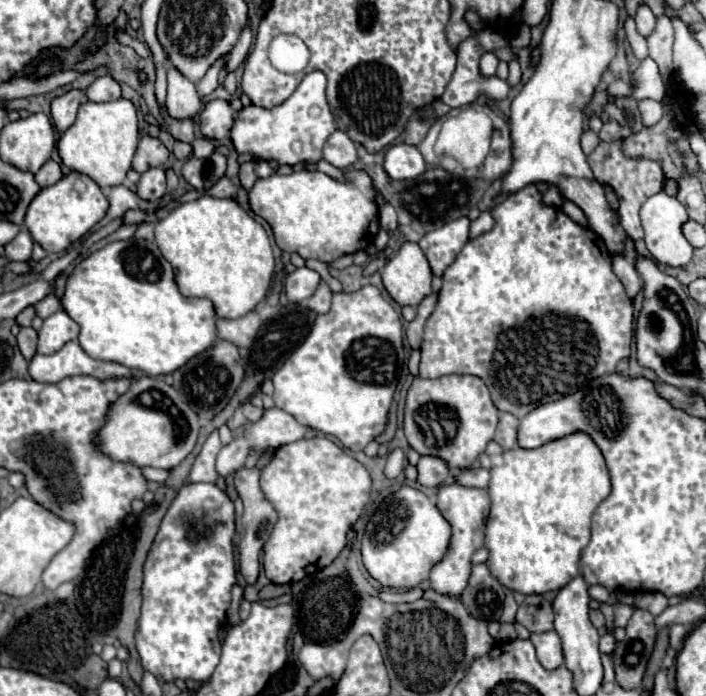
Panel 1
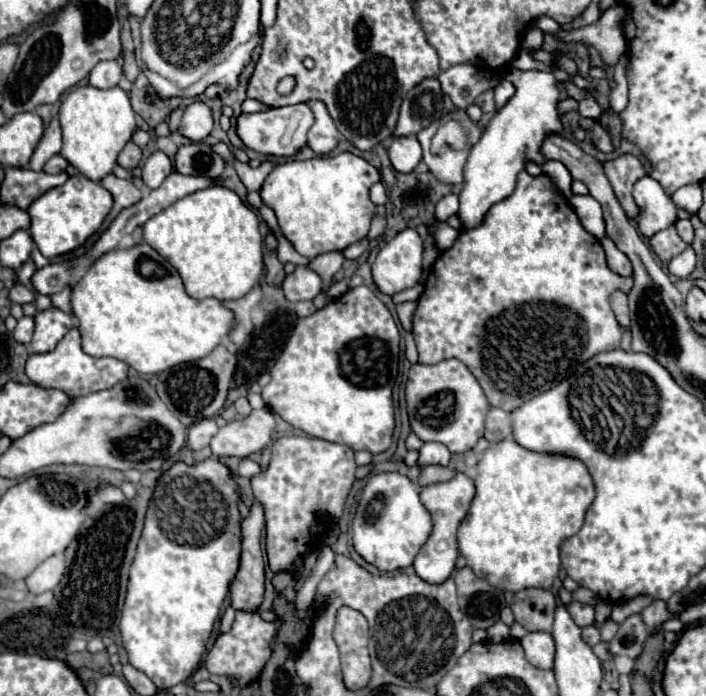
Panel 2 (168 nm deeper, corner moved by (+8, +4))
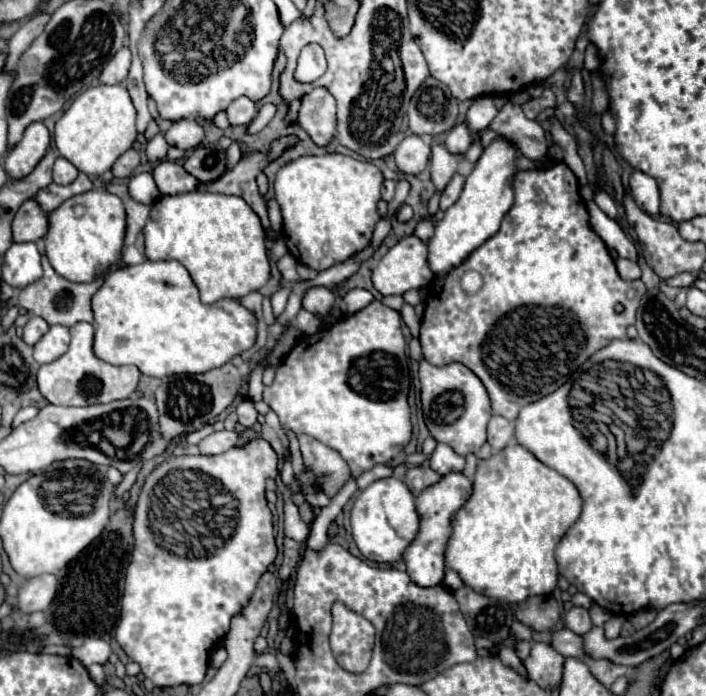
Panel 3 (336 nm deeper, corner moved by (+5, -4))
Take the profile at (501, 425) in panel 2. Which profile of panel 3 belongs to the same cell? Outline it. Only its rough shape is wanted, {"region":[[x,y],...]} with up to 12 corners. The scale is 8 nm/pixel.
{"region":[[493,415],[487,443],[501,451],[513,441],[515,425]]}

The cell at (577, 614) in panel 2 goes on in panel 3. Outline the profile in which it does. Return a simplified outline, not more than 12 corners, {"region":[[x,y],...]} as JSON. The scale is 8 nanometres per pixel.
{"region":[[571,607],[565,625],[577,635],[593,627],[589,611]]}

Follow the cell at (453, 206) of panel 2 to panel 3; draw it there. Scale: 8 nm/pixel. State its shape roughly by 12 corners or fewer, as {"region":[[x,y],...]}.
{"region":[[451,177],[441,193],[443,211],[459,199],[465,177]]}

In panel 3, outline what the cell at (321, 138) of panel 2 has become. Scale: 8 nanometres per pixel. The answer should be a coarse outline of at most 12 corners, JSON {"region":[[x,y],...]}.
{"region":[[325,87],[303,97],[299,123],[317,145],[335,137],[335,99]]}

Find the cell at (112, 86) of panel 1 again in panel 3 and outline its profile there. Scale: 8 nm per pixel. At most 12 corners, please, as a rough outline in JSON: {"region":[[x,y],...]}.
{"region":[[129,47],[119,49],[101,71],[99,81],[117,85],[131,67]]}

